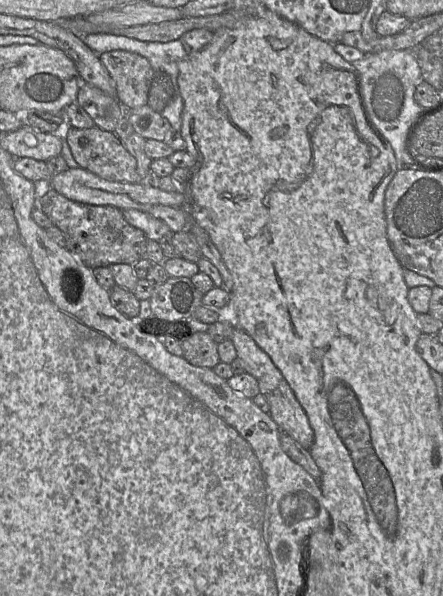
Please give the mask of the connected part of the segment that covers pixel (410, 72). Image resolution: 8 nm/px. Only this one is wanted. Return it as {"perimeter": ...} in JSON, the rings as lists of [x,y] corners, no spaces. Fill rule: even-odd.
{"perimeter":[[[385,50],[365,54],[361,60],[352,62],[358,71],[359,92],[367,117],[375,130],[392,147],[398,169],[417,166],[408,152],[408,138],[415,122],[418,122],[423,108],[415,101],[414,92],[422,75],[414,50]],[[406,164],[406,166],[401,166]]]}

